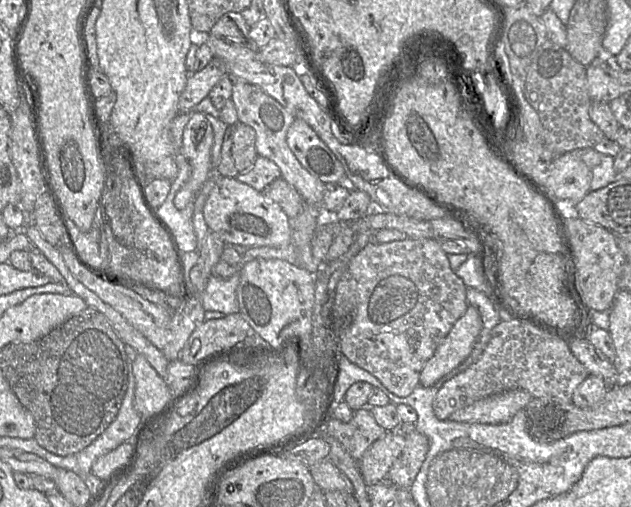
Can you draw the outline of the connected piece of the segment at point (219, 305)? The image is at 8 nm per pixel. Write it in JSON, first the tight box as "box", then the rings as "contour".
{"box":[202,271,240,315],"contour":[[[240,271],[229,278],[212,275],[202,294],[205,311],[216,311],[230,315],[239,312],[236,289],[240,282]]]}

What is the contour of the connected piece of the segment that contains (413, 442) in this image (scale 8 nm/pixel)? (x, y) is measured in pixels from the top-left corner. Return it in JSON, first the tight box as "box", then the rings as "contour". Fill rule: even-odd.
{"box":[387,430,429,489],"contour":[[[414,430],[405,436],[404,448],[387,475],[387,481],[397,488],[410,489],[429,450],[429,439]]]}

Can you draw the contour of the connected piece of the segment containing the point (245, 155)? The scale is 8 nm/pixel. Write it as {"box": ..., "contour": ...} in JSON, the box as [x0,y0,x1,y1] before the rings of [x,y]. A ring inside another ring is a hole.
{"box":[229,121,258,173],"contour":[[[239,121],[229,126],[233,126],[231,151],[235,167],[239,173],[247,172],[258,157],[255,131]]]}

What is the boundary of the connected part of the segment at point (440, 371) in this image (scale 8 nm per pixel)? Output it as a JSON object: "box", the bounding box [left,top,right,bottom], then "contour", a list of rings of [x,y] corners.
{"box":[420,305,482,387],"contour":[[[469,305],[465,313],[454,323],[434,355],[425,363],[420,374],[420,384],[431,387],[458,367],[471,353],[481,329],[482,320],[479,311]]]}

